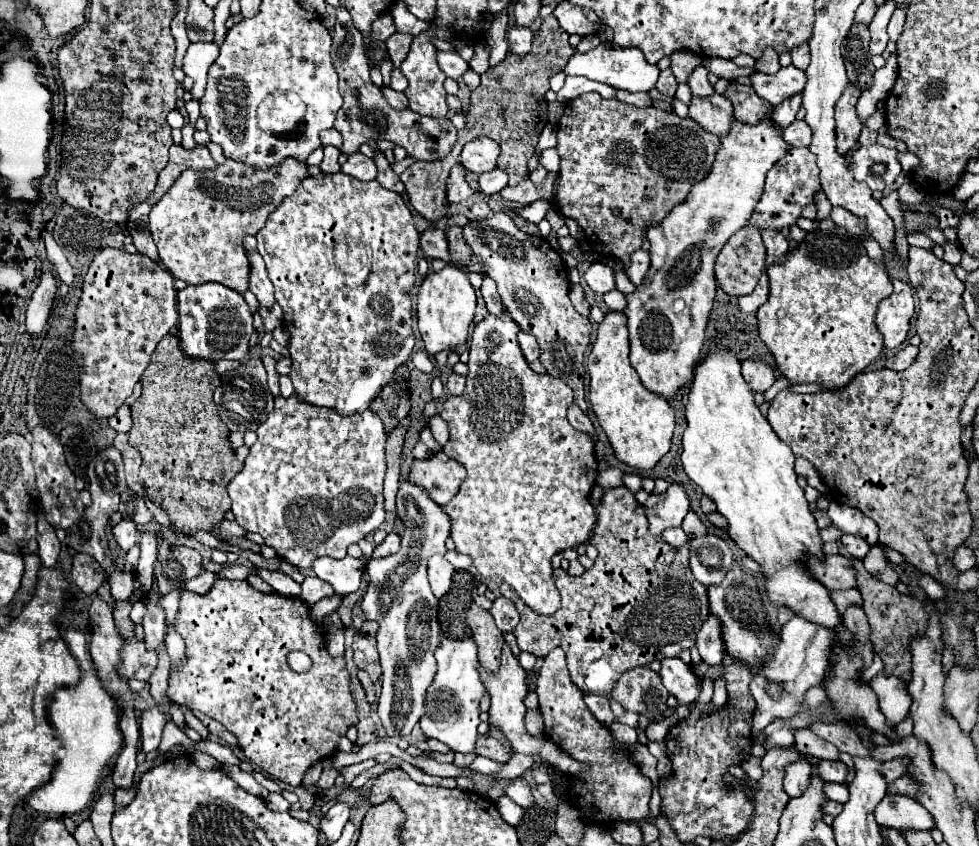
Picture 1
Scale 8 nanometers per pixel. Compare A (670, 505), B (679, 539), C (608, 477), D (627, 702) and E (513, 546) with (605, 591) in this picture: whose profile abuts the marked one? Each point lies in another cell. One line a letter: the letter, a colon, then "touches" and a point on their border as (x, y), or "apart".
A: touches (647, 523)
B: touches (672, 545)
C: touches (612, 487)
D: touches (623, 673)
E: touches (531, 608)

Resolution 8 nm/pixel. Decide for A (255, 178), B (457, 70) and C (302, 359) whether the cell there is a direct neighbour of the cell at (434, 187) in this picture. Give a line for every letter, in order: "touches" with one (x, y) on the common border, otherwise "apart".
A: apart
B: apart
C: touches (408, 203)

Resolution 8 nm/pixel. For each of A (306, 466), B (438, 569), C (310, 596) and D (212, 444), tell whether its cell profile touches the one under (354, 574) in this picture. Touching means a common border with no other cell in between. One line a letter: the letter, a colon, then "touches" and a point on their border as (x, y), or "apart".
A: touches (327, 556)
B: apart
C: touches (327, 583)
D: apart

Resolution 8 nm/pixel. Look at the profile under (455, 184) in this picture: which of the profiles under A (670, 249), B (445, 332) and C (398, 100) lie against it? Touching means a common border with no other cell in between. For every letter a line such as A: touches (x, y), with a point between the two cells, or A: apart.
A: apart
B: apart
C: apart

